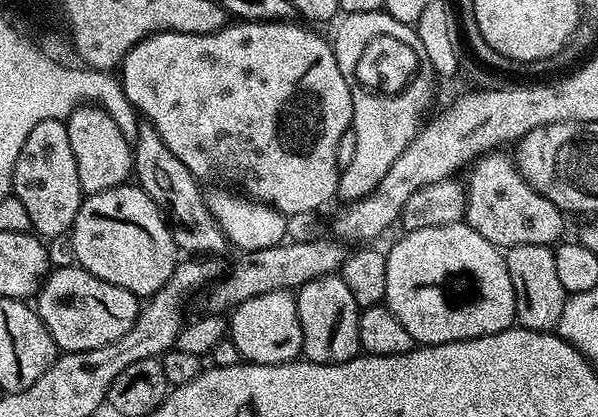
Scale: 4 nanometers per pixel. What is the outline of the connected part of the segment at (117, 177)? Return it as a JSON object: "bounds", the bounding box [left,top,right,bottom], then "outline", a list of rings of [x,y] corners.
{"bounds":[66,104,134,193],"outline":[[[82,104],[69,114],[66,123],[70,134],[70,150],[74,150],[78,166],[81,193],[101,192],[129,183],[134,172],[133,145],[124,137],[122,130],[118,130],[118,122],[114,122],[106,110],[97,108],[95,104]]]}

